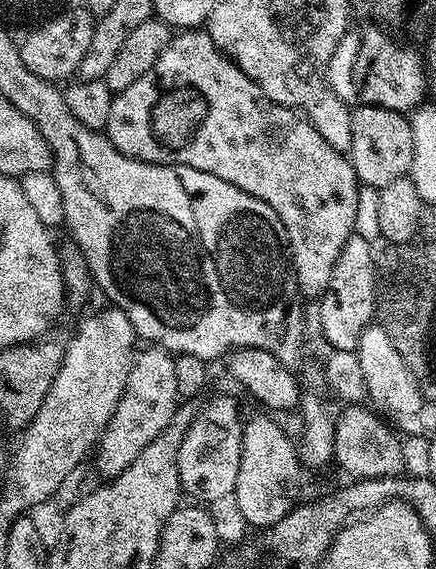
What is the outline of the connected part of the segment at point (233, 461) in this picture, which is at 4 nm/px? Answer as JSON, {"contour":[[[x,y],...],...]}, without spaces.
{"contour":[[[214,398],[209,403],[203,405],[201,412],[198,414],[197,420],[188,428],[188,432],[184,436],[184,444],[180,444],[180,456],[178,457],[178,471],[180,472],[180,481],[182,481],[182,489],[187,495],[191,494],[191,499],[197,500],[202,504],[210,504],[206,502],[218,502],[221,498],[229,499],[234,492],[236,484],[236,476],[240,472],[240,456],[242,455],[242,427],[244,425],[243,415],[238,415],[238,406],[230,398]]]}

